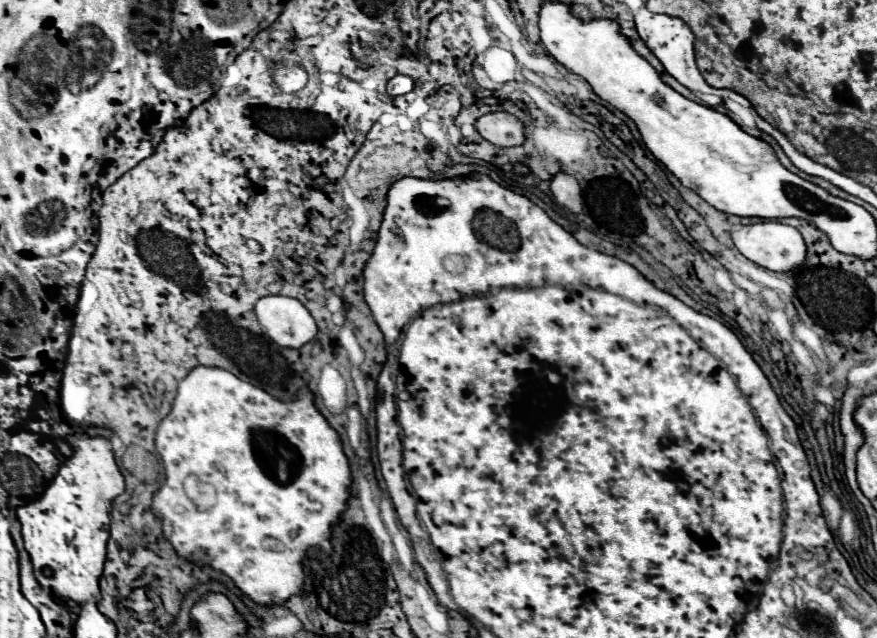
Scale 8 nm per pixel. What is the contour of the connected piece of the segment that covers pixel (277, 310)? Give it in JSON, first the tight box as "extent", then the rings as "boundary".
{"extent":[254,297,318,347],"boundary":[[[262,297],[258,299],[254,311],[262,331],[280,347],[302,347],[314,339],[318,331],[308,309],[292,297]]]}

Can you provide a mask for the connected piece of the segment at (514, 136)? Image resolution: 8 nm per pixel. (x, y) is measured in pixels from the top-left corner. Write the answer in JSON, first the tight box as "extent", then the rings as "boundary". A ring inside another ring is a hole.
{"extent":[476,111,526,147],"boundary":[[[506,111],[482,115],[476,121],[476,129],[486,141],[490,141],[496,147],[522,145],[526,139],[524,137],[524,123]]]}

